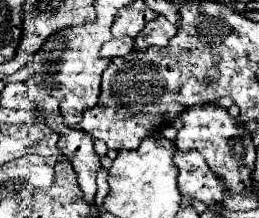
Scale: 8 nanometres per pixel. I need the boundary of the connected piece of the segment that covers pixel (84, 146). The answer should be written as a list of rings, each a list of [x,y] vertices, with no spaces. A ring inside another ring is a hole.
[[[49,114],[45,118],[47,126],[59,134],[59,150],[69,158],[69,162],[73,164],[77,176],[79,176],[79,186],[83,190],[85,202],[95,202],[95,178],[97,178],[97,170],[101,166],[99,156],[93,150],[93,138],[85,132],[85,130],[77,130],[77,128],[69,128],[63,122],[63,116],[57,114]]]

